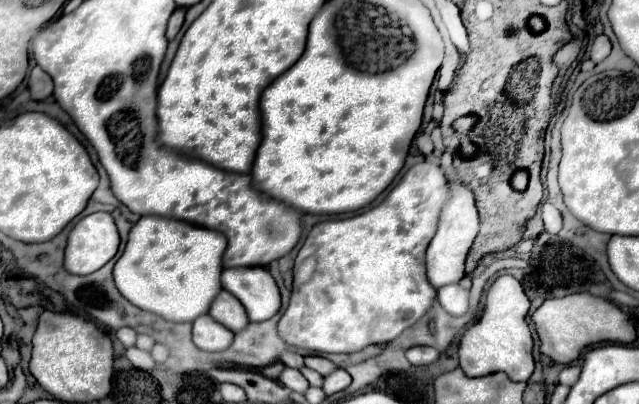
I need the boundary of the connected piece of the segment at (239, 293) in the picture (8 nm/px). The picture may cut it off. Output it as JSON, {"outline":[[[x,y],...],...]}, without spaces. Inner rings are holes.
{"outline":[[[238,267],[238,269],[224,269],[222,271],[222,287],[230,291],[248,313],[248,319],[254,323],[266,321],[280,311],[280,291],[274,277],[264,267]]]}

